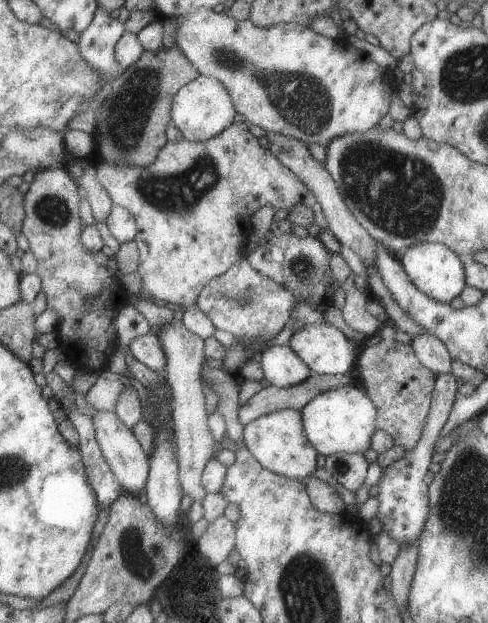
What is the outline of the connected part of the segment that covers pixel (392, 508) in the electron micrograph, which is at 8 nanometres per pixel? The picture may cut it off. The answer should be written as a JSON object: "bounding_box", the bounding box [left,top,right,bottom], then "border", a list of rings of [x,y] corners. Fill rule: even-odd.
{"bounding_box":[377,372,457,543],"border":[[[452,372],[436,375],[432,390],[432,402],[424,427],[421,429],[420,439],[414,444],[413,450],[405,453],[399,460],[387,466],[386,471],[381,472],[378,486],[378,510],[377,517],[381,523],[381,531],[385,531],[391,539],[401,543],[416,542],[423,528],[425,517],[428,515],[428,484],[425,484],[425,473],[431,462],[433,446],[440,428],[443,426],[453,400],[457,392],[457,380]]]}

